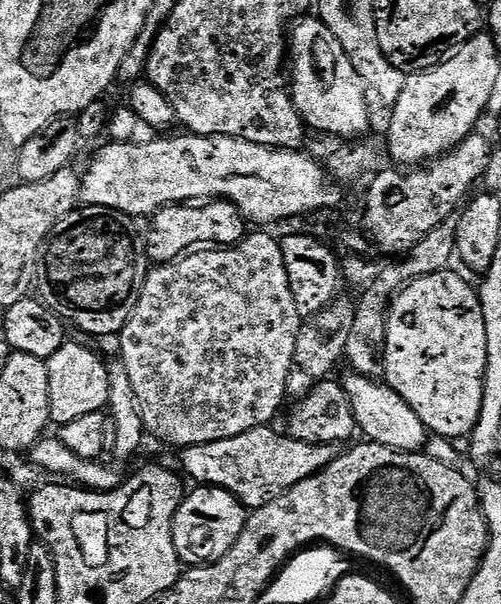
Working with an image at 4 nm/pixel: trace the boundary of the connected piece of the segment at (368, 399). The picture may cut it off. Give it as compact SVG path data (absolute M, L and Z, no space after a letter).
M350 371L348 375L343 380L343 387L351 402L360 435L365 435L362 437L366 441L382 444L397 452L421 452L427 430L423 422L419 422L419 414L415 414L415 410L411 410L411 406L407 406L407 402L403 402L403 398L399 398L397 391L388 384L371 380L355 371Z

